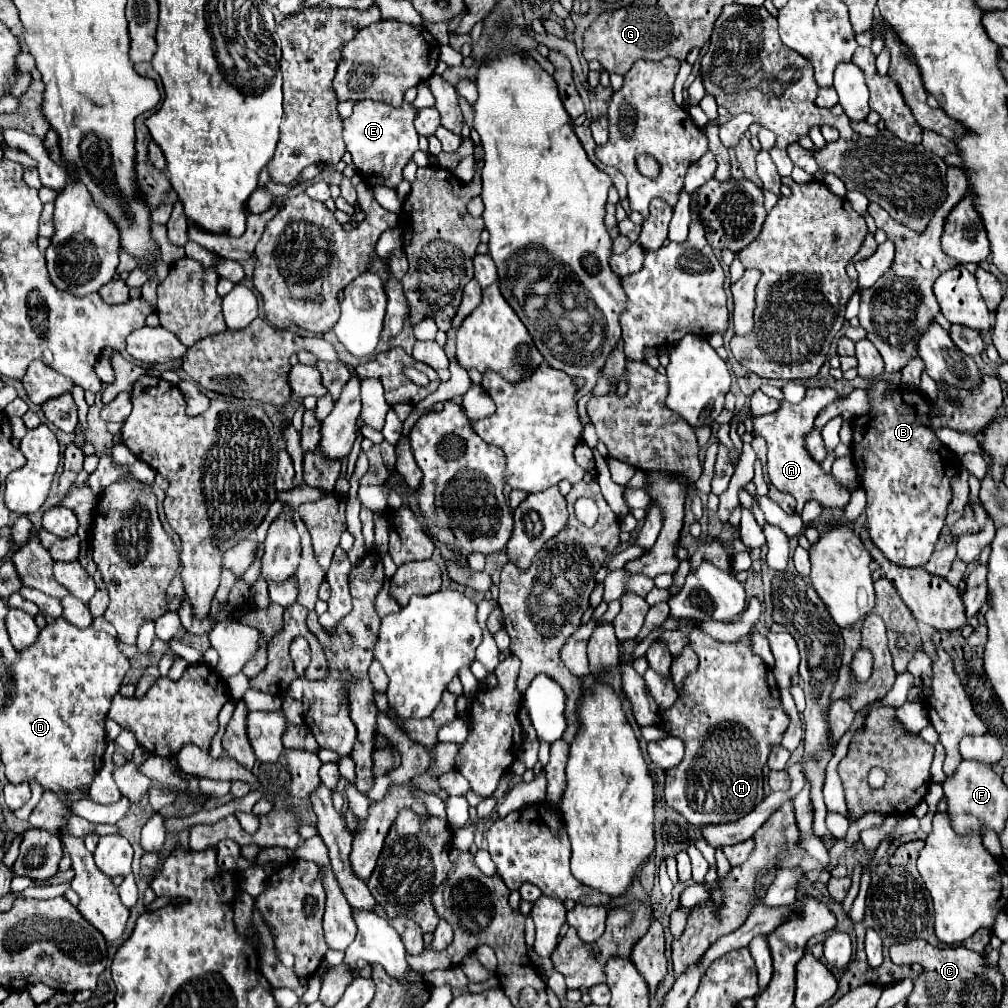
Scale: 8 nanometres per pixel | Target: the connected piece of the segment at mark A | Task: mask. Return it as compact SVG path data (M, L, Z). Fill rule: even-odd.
M815 387L807 389L807 395L799 403L789 403L789 401L779 401L779 409L769 413L769 415L753 415L753 433L761 435L767 441L767 473L771 483L783 491L791 493L797 501L799 511L803 505L811 499L819 501L823 507L831 509L843 509L847 505L847 489L839 487L833 479L833 475L823 473L821 465L815 463L809 453L805 451L803 437L813 429L813 421L819 415L819 411L829 405L831 401L837 399L837 391L831 387Z

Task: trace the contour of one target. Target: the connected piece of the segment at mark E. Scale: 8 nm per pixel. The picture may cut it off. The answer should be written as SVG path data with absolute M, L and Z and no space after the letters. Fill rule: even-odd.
M417 87L411 89L411 97L407 95L401 107L391 107L381 101L359 101L353 107L351 117L343 121L343 139L345 147L353 157L353 165L357 167L361 179L373 189L373 187L389 187L397 189L397 185L403 179L403 167L409 163L417 147L417 129L413 127L415 109L411 109L411 103L417 97Z

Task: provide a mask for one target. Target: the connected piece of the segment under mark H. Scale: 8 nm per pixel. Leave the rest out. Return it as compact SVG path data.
M695 625L689 633L689 639L693 651L699 655L699 669L685 679L685 697L679 697L677 703L661 715L661 725L685 743L683 761L665 771L665 799L669 807L679 811L691 825L701 829L709 823L737 821L749 815L757 803L761 803L763 767L771 747L781 741L781 735L789 725L789 717L781 707L779 687L771 675L771 669L751 651L747 635L737 643L721 643L709 635L703 635Z

